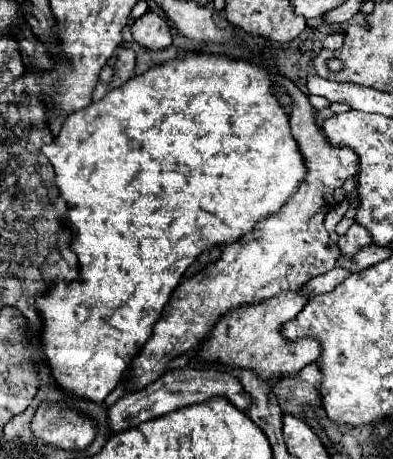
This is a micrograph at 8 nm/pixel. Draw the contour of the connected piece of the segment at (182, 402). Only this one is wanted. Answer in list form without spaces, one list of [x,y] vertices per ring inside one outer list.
[[[184,367],[184,369],[174,369],[174,371],[166,371],[160,379],[156,379],[154,383],[150,383],[148,387],[140,389],[140,391],[132,391],[126,393],[124,397],[120,397],[108,411],[108,419],[110,419],[110,427],[112,433],[120,433],[126,431],[130,427],[136,427],[148,419],[160,417],[168,411],[192,405],[192,403],[200,403],[206,401],[210,397],[222,395],[226,397],[232,405],[236,405],[240,411],[248,411],[252,405],[250,395],[244,391],[240,379],[234,373],[226,373],[226,371],[216,371],[216,369],[194,369],[194,367]]]

